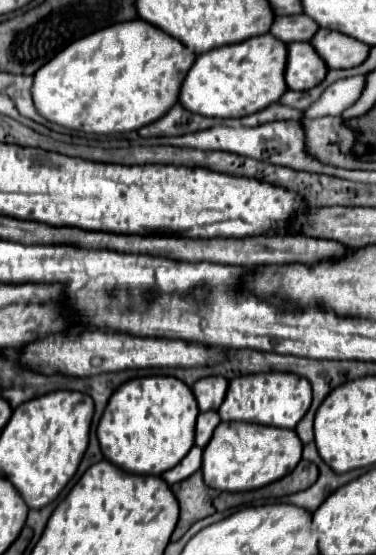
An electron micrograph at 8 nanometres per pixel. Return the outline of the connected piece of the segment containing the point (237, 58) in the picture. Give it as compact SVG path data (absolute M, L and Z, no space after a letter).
M271 34L203 52L195 58L181 84L179 104L193 114L209 118L241 118L255 114L277 102L283 90L287 90L285 58L285 42L279 42Z

